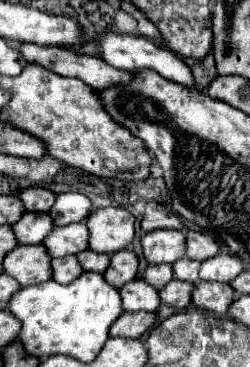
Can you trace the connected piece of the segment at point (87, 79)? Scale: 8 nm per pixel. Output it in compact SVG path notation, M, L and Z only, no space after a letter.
M21 42L17 44L19 54L23 56L23 62L35 62L59 76L71 76L79 78L91 88L107 88L107 84L125 84L131 80L131 74L119 68L109 66L101 58L75 52L63 46L39 46Z

